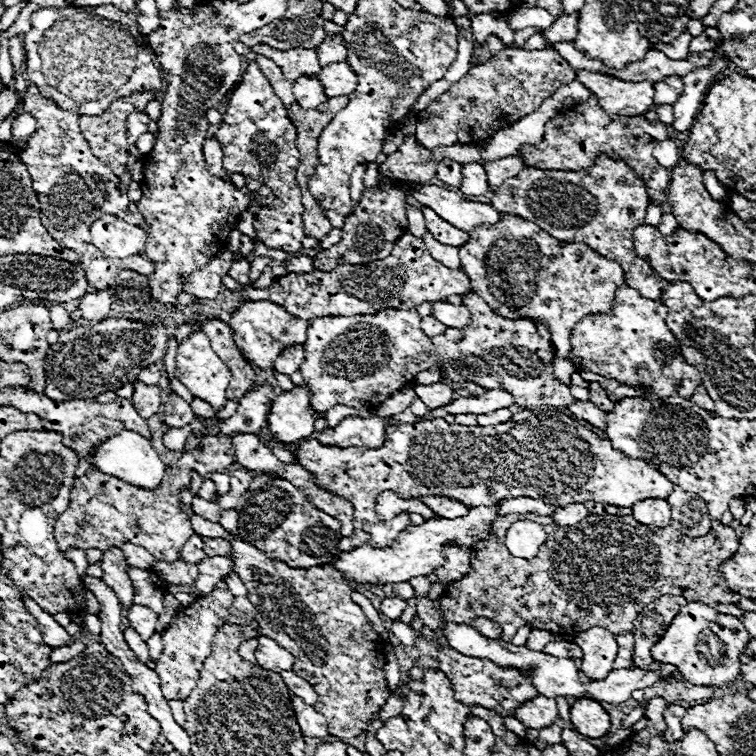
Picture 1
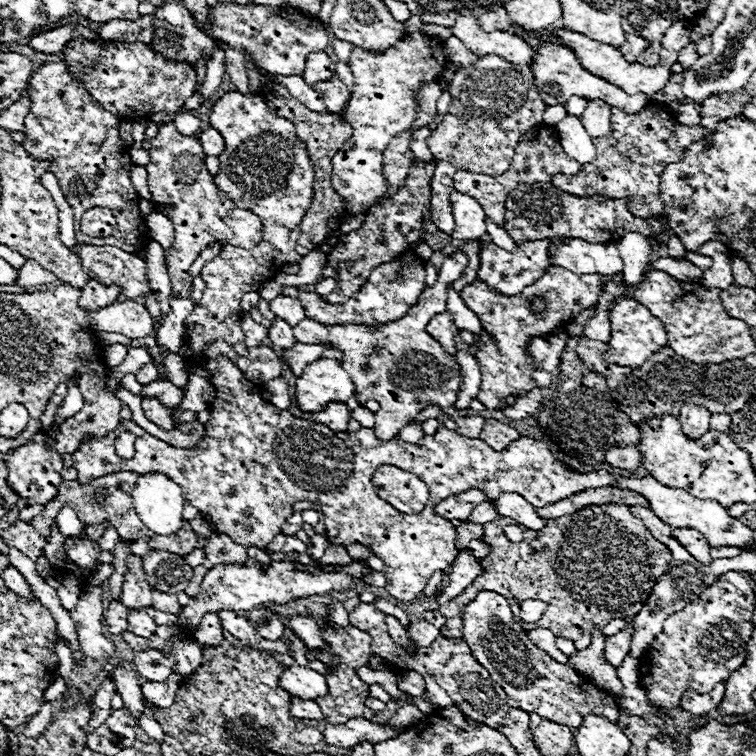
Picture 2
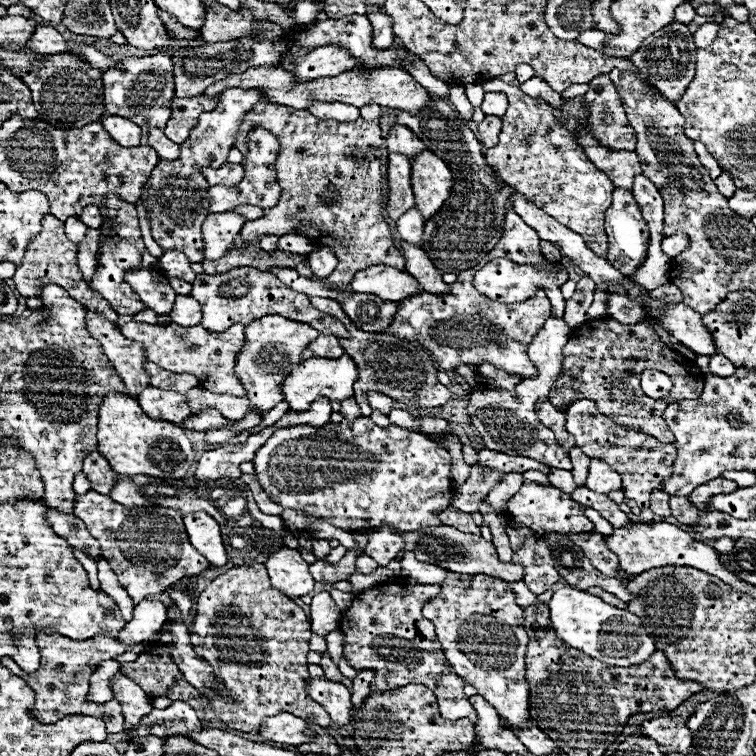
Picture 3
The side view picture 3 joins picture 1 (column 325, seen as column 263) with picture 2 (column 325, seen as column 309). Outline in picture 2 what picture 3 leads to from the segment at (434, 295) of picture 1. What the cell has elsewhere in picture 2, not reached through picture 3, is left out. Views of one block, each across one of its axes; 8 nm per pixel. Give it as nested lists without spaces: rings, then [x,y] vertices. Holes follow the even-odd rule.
[[[404,250],[394,260],[374,268],[370,280],[356,292],[356,296],[348,298],[344,304],[328,304],[324,296],[300,290],[298,286],[286,286],[282,294],[298,298],[304,306],[306,316],[320,324],[378,324],[402,318],[410,310],[410,306],[418,300],[418,294],[424,290],[424,286],[426,286],[424,258],[420,258],[414,250]]]

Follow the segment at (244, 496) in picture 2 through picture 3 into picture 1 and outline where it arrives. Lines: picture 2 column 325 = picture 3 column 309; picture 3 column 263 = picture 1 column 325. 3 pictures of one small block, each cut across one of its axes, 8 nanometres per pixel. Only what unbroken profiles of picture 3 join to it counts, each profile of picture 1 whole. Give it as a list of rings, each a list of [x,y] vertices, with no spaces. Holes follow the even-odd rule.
[[[538,408],[538,410],[520,410],[518,414],[514,414],[506,424],[496,424],[496,426],[460,426],[460,424],[448,424],[444,418],[436,418],[436,420],[420,420],[420,422],[412,422],[412,424],[400,424],[400,426],[390,426],[386,430],[386,440],[384,440],[384,446],[382,448],[334,448],[334,446],[322,446],[318,440],[312,440],[312,442],[304,442],[298,450],[296,450],[296,456],[298,456],[298,464],[302,464],[306,470],[310,470],[316,478],[318,478],[318,484],[324,486],[326,490],[334,492],[334,494],[340,494],[344,498],[348,498],[352,504],[354,504],[354,534],[350,536],[352,544],[354,546],[362,546],[364,542],[370,542],[374,544],[374,548],[384,548],[384,546],[390,546],[392,540],[410,524],[410,514],[408,512],[402,512],[392,520],[380,520],[374,512],[374,502],[376,502],[376,496],[384,490],[392,490],[396,492],[398,496],[402,498],[420,498],[420,496],[448,496],[452,500],[458,500],[466,506],[492,506],[496,504],[498,500],[504,500],[506,496],[534,496],[538,500],[546,500],[548,504],[558,504],[558,506],[566,506],[566,504],[574,504],[574,502],[588,502],[588,500],[596,500],[596,502],[606,502],[606,504],[614,504],[614,506],[632,506],[636,504],[638,500],[646,500],[646,498],[666,498],[674,484],[662,474],[658,472],[654,466],[650,466],[648,462],[644,460],[638,460],[638,458],[628,458],[624,452],[612,448],[612,444],[600,436],[596,436],[592,430],[580,426],[574,418],[570,418],[568,414],[562,414],[560,410],[546,410],[546,408]]]

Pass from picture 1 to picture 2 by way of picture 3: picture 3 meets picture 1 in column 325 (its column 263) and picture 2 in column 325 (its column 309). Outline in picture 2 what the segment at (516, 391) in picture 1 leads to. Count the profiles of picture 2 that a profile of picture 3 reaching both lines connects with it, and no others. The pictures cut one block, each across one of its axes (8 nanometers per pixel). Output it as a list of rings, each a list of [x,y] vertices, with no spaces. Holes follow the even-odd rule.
[[[462,252],[452,254],[444,260],[438,280],[428,290],[422,290],[418,302],[410,308],[402,320],[388,320],[384,324],[346,324],[346,326],[326,326],[310,318],[304,318],[294,326],[294,336],[302,344],[330,344],[330,348],[342,352],[342,368],[346,368],[350,380],[354,382],[356,398],[360,404],[366,400],[378,400],[380,410],[375,413],[374,432],[380,440],[394,438],[400,428],[410,422],[424,406],[438,404],[442,408],[454,406],[462,372],[454,356],[446,354],[444,348],[426,332],[430,316],[446,310],[448,286],[458,280],[468,264]]]

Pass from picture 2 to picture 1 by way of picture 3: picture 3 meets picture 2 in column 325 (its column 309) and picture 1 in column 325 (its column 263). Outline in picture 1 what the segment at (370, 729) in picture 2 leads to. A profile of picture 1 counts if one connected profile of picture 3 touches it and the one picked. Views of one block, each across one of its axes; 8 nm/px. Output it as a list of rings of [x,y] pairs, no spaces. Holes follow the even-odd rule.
[[[290,694],[292,700],[292,708],[294,708],[294,716],[296,722],[302,730],[302,734],[306,736],[314,736],[314,738],[324,738],[328,736],[328,726],[326,726],[326,718],[322,714],[318,714],[314,710],[314,706],[306,704],[302,698]]]

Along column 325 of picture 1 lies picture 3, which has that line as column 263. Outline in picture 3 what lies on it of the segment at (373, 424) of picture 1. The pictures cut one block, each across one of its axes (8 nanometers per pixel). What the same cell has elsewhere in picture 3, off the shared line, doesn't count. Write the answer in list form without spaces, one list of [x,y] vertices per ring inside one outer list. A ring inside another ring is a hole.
[[[278,426],[264,428],[260,434],[252,434],[244,444],[226,444],[216,450],[208,450],[198,460],[196,476],[200,480],[220,480],[220,478],[240,478],[240,464],[254,460],[256,450],[270,438]]]

